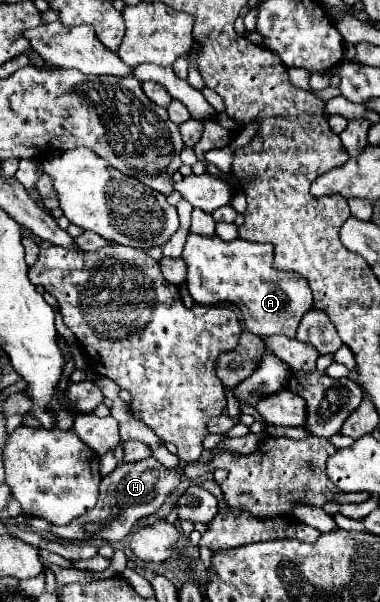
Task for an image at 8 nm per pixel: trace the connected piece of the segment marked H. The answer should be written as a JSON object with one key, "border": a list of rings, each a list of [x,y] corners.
{"border":[[[147,457],[135,463],[121,463],[117,469],[107,475],[99,485],[99,503],[85,515],[77,517],[65,527],[53,527],[51,531],[69,541],[85,541],[85,539],[105,539],[105,541],[121,541],[129,535],[135,523],[143,517],[149,517],[159,511],[167,495],[179,485],[179,471],[163,467],[155,457]]]}

